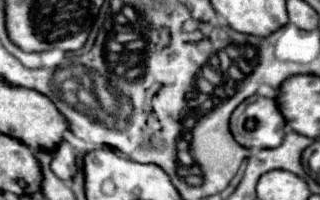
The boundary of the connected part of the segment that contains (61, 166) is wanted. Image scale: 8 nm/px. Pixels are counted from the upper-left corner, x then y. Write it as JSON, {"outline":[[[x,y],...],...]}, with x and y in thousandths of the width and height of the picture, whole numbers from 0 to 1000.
{"outline":[[[200,705],[175,735],[175,755],[163,755],[169,795],[163,795],[163,855],[188,885],[188,895],[225,895],[244,865],[238,835],[238,755]]]}

